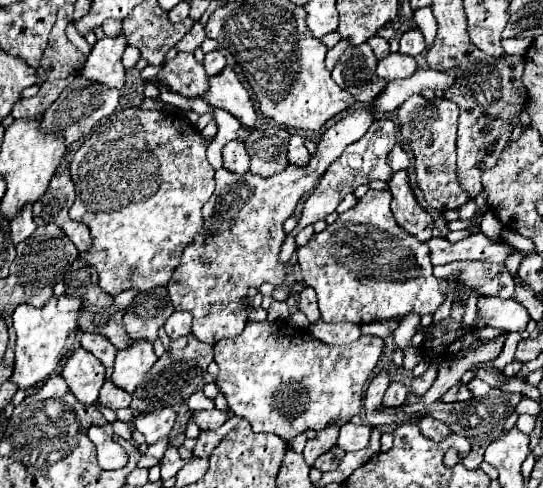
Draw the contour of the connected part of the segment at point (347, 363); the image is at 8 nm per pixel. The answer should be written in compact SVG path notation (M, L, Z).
M247 322L239 336L215 344L215 362L219 366L217 388L225 394L229 410L249 420L253 432L269 432L289 440L309 428L321 430L333 420L347 422L351 416L359 414L363 408L363 386L371 378L381 352L383 340L379 336L361 336L353 344L333 348L321 344L307 330L297 330L287 324Z

